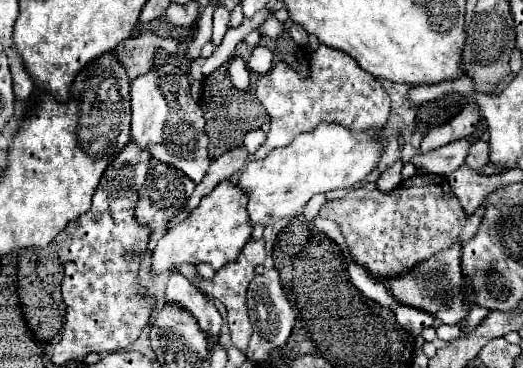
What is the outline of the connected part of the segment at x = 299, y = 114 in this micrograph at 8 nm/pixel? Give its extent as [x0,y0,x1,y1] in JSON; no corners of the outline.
[255,45,391,159]

